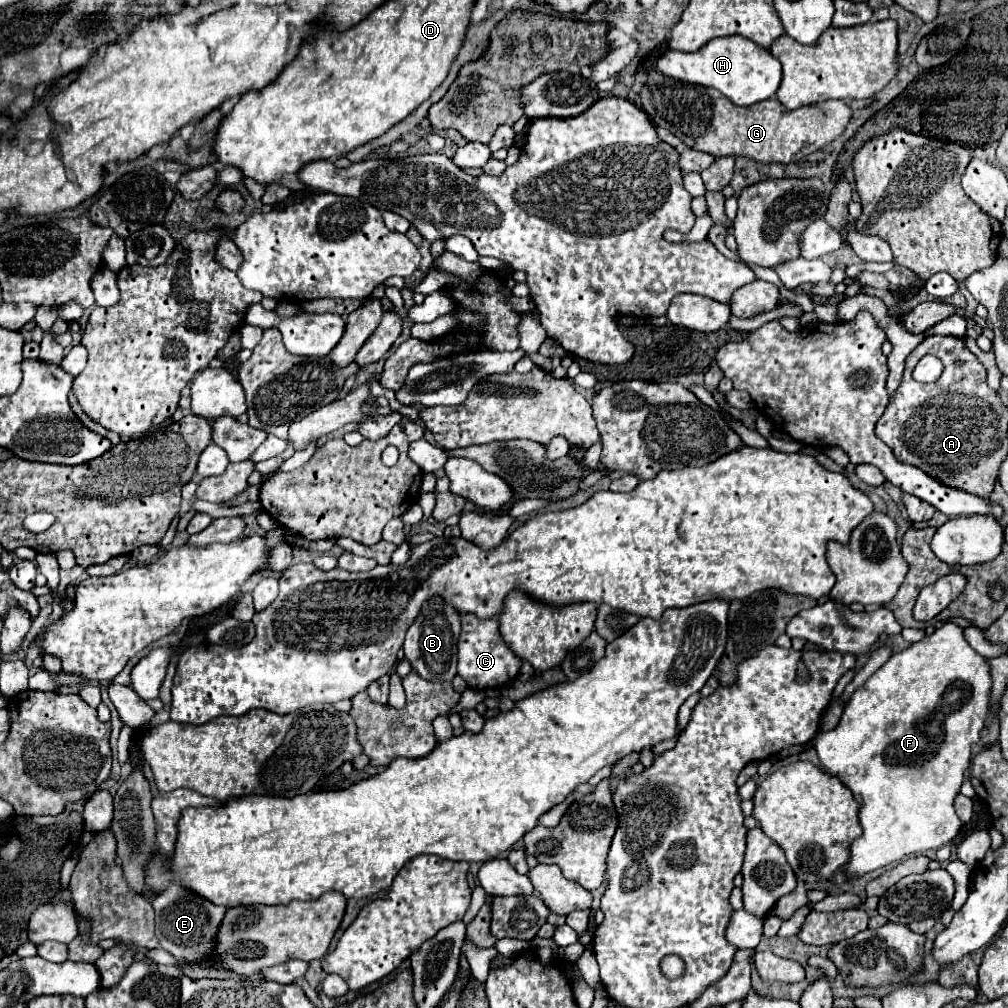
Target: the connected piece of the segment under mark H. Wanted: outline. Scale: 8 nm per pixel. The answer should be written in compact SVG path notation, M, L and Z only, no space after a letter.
M741 35L711 39L705 47L693 53L681 53L671 49L657 61L657 69L663 75L669 75L679 81L713 87L721 91L727 99L731 99L735 105L753 105L765 101L775 95L781 83L779 61L769 53L769 49L763 49L751 39L743 39Z

